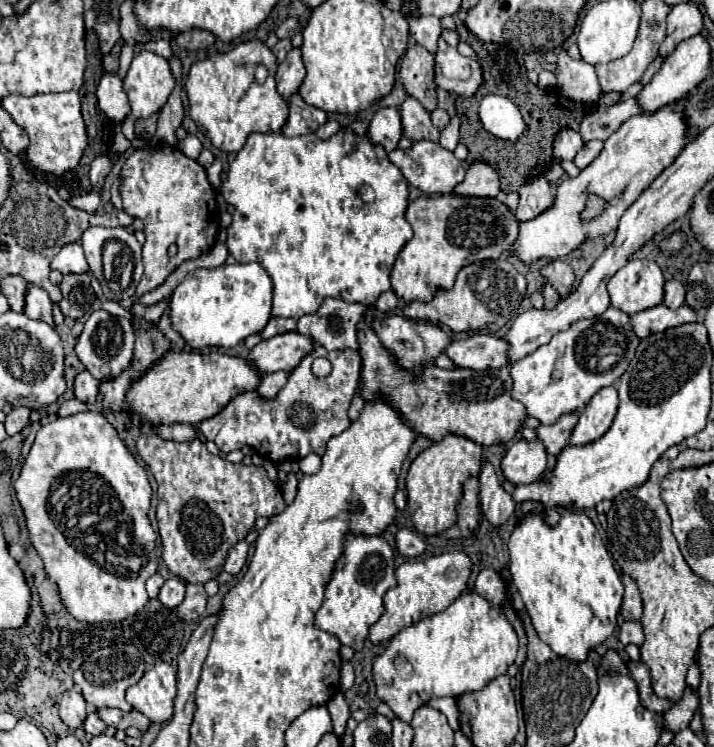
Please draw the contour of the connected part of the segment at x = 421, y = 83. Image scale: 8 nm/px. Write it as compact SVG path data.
M421 45L407 49L399 67L399 81L403 83L407 95L415 97L429 113L437 109L433 67L433 55L429 55L429 51L425 51Z

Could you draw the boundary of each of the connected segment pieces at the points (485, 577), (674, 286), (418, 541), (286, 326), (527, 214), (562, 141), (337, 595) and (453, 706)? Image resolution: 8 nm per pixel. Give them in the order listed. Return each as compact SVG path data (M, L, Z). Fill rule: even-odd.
M483 569L475 581L475 591L485 597L491 605L501 607L505 599L505 585L503 579L499 577L497 571L493 569Z
M675 279L667 281L667 283L665 283L663 303L665 303L667 307L673 307L673 309L681 307L681 305L685 303L685 287L683 287L679 281L675 281Z
M399 529L395 535L395 547L405 557L419 557L425 551L423 539L411 529Z
M271 317L269 323L265 325L265 329L261 331L263 339L271 339L279 333L289 333L297 329L297 319L285 319L285 317Z
M537 177L527 181L525 185L521 185L519 189L519 207L517 207L517 219L519 221L529 221L535 219L537 215L541 215L543 211L547 211L553 205L553 197L551 197L551 189L545 177Z
M561 129L553 143L553 159L557 161L573 161L577 151L583 147L583 139L573 129Z
M349 535L345 541L345 551L333 571L333 579L325 589L325 601L315 613L315 627L335 635L343 645L349 645L353 651L361 651L369 627L385 613L383 595L395 585L395 563L389 543L381 535Z
M441 697L441 699L431 699L431 701L429 701L429 705L431 705L433 709L437 709L437 711L440 711L445 714L449 725L453 730L460 729L459 709L457 707L456 698Z

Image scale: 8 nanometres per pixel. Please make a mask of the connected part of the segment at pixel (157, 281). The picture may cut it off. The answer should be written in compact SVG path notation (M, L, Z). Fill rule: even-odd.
M157 143L151 149L137 149L135 153L131 153L123 161L119 181L119 193L125 211L131 217L139 217L145 225L145 273L141 283L137 285L137 297L141 297L159 287L179 263L195 259L215 245L219 231L219 209L215 191L207 181L205 167L195 159L183 155L177 147L165 143ZM171 243L179 247L179 255L175 257L167 255Z

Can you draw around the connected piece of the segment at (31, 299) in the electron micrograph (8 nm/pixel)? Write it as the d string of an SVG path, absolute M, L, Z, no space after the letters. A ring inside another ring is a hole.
M29 285L27 297L25 297L25 315L31 319L37 319L37 321L45 321L51 327L55 327L51 307L53 307L53 303L51 303L49 295L45 295L45 291L41 291L41 287Z

